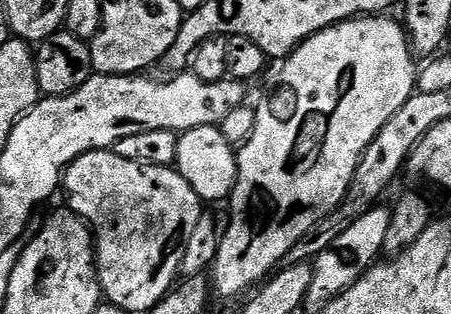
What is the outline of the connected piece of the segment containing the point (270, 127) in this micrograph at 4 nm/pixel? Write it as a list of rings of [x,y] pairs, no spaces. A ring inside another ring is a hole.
[[[391,17],[345,19],[303,40],[282,60],[279,84],[267,104],[256,110],[253,133],[237,151],[239,176],[229,196],[231,216],[227,227],[225,223],[222,228],[217,257],[209,268],[210,286],[221,298],[246,296],[290,256],[291,250],[320,222],[319,210],[330,208],[346,196],[360,159],[381,129],[412,102],[417,91],[417,59],[404,24],[387,18]]]

